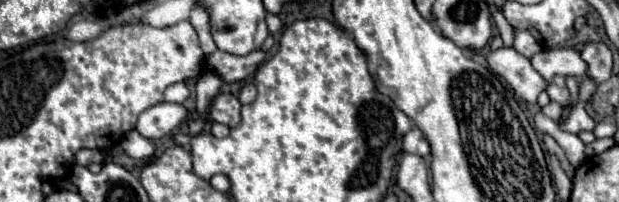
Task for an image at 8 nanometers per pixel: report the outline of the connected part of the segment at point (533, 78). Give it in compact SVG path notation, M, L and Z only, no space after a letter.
M498 49L498 51L488 51L486 61L492 71L502 75L510 87L528 103L536 103L536 97L542 89L546 89L546 79L534 71L530 61L520 55L514 49Z

